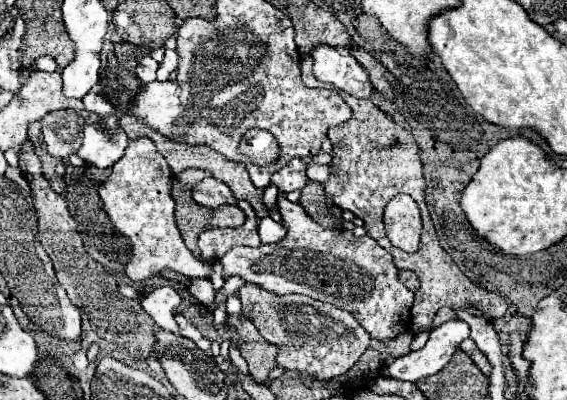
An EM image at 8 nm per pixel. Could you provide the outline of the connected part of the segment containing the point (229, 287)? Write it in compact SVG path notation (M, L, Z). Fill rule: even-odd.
M236 275L234 277L228 277L228 281L224 283L224 287L218 291L218 295L216 295L216 305L220 305L220 301L226 301L228 299L228 295L232 295L232 293L238 293L238 289L244 285L244 281L242 279L238 279Z

